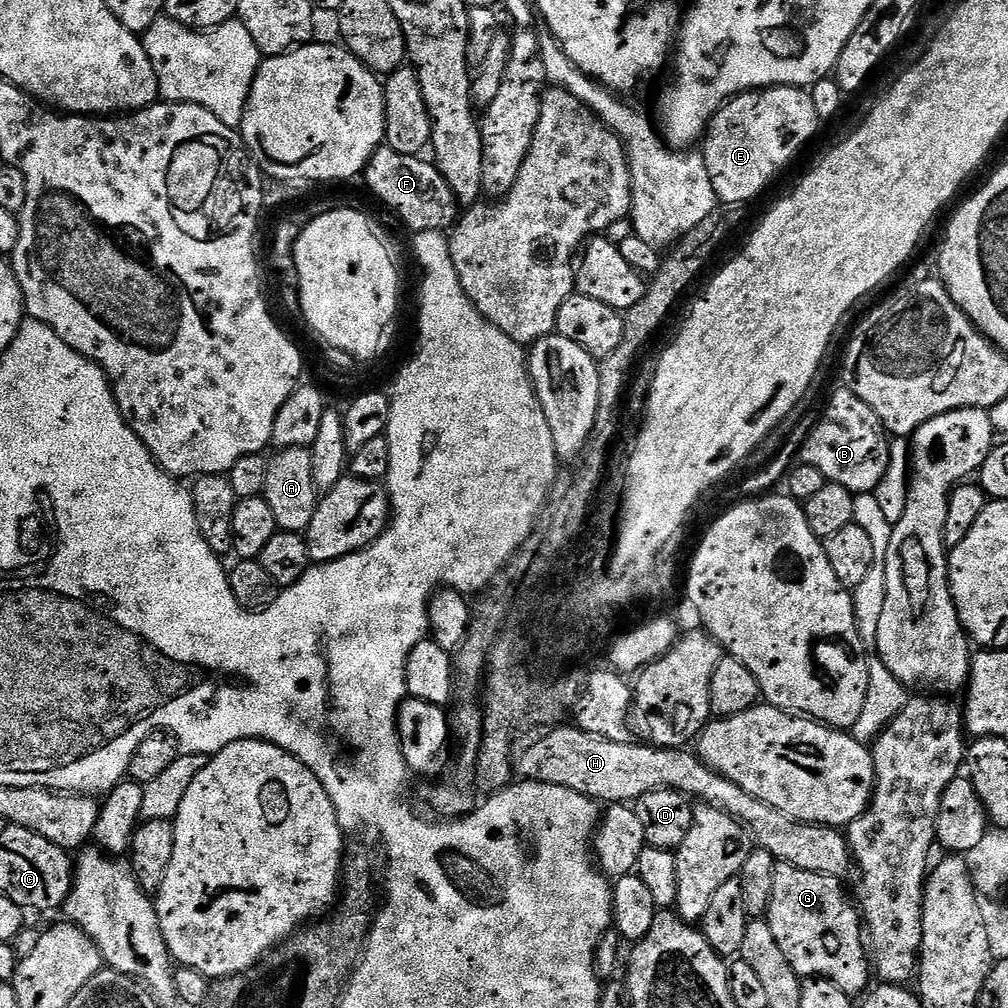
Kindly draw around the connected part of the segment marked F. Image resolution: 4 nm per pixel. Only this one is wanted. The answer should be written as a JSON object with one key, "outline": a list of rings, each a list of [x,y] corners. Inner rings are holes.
{"outline":[[[382,146],[370,158],[368,167],[362,173],[362,180],[368,183],[368,188],[385,204],[388,208],[393,208],[406,223],[412,227],[413,233],[418,232],[444,232],[451,229],[457,223],[458,217],[461,215],[462,208],[456,199],[454,190],[450,190],[450,186],[446,182],[446,178],[442,178],[442,174],[437,170],[435,163],[431,159],[421,158],[420,156],[407,156],[406,154],[398,154],[398,150]]]}

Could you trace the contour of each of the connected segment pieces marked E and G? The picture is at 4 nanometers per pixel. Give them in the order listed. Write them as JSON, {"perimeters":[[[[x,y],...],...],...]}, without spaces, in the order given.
{"perimeters":[[[[800,86],[758,88],[732,97],[718,109],[702,141],[702,155],[714,184],[717,201],[724,206],[737,206],[736,204],[744,204],[747,200],[762,195],[767,190],[768,183],[811,142],[816,127],[821,127],[821,124],[822,121],[814,110],[811,91]]],[[[777,863],[772,900],[769,902],[766,919],[770,930],[774,930],[774,942],[778,942],[782,954],[786,954],[790,966],[799,976],[829,980],[849,996],[856,998],[869,987],[868,979],[873,979],[874,972],[870,967],[870,952],[866,947],[866,929],[862,923],[862,913],[853,897],[851,900],[840,884],[843,883],[839,876],[807,872],[789,864]]]]}

